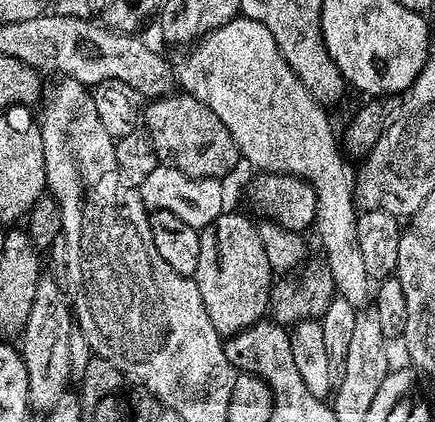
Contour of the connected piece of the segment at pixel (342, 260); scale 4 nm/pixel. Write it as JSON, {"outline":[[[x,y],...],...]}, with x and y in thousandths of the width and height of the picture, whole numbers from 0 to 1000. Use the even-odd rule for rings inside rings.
{"outline":[[[543,40],[485,81],[467,85],[418,133],[398,145],[407,201],[432,225],[455,232],[508,280],[529,310],[559,382],[593,398],[591,405],[628,415],[690,417],[717,434],[724,450],[722,550],[729,550],[745,592],[745,623],[768,659],[775,699],[793,706],[823,735],[848,727],[855,711],[855,661],[841,649],[832,592],[823,581],[821,500],[816,481],[816,400],[793,389],[777,327],[768,322],[747,249],[722,235],[694,201],[648,133],[621,71],[589,45]]]}

